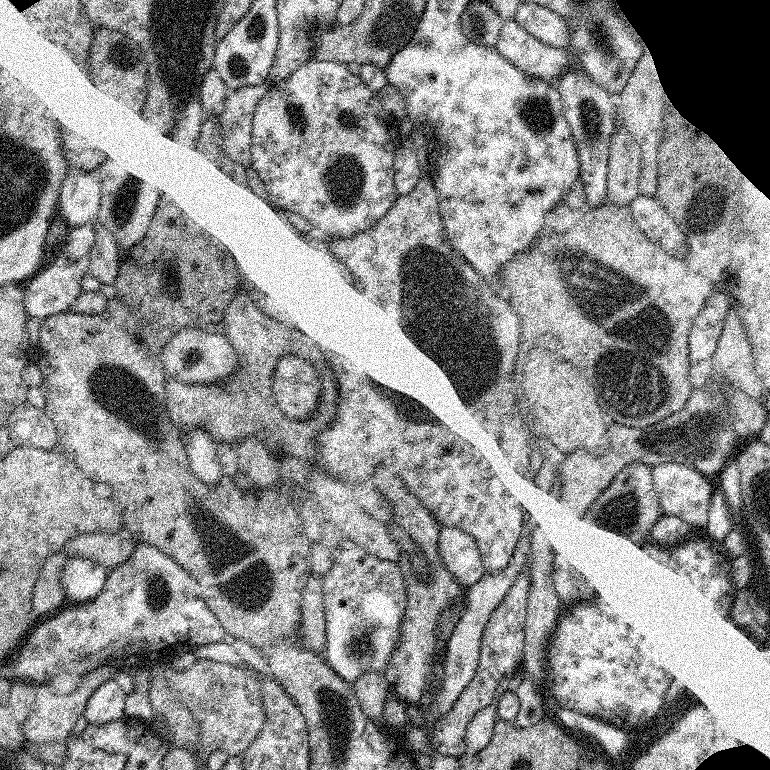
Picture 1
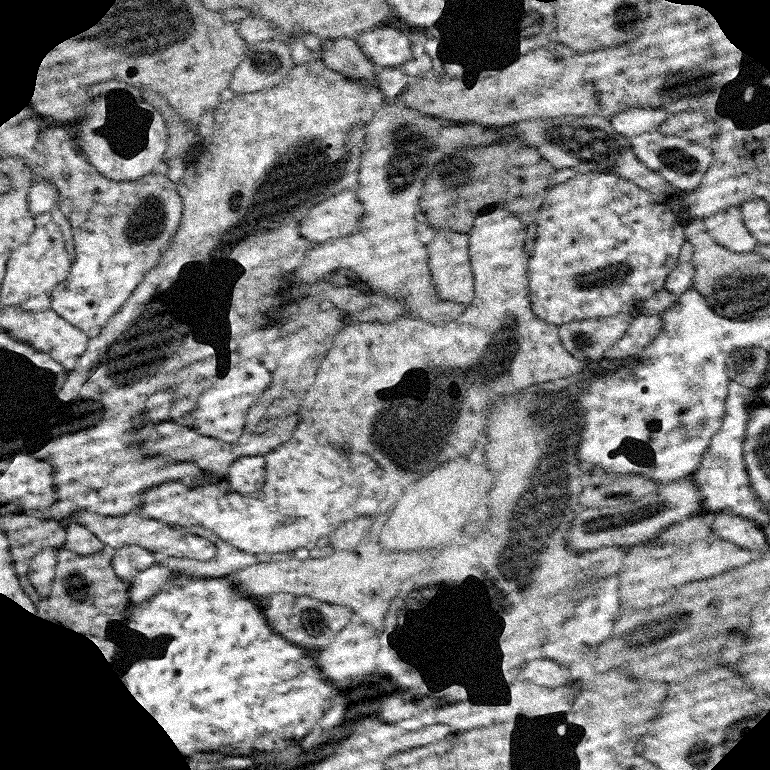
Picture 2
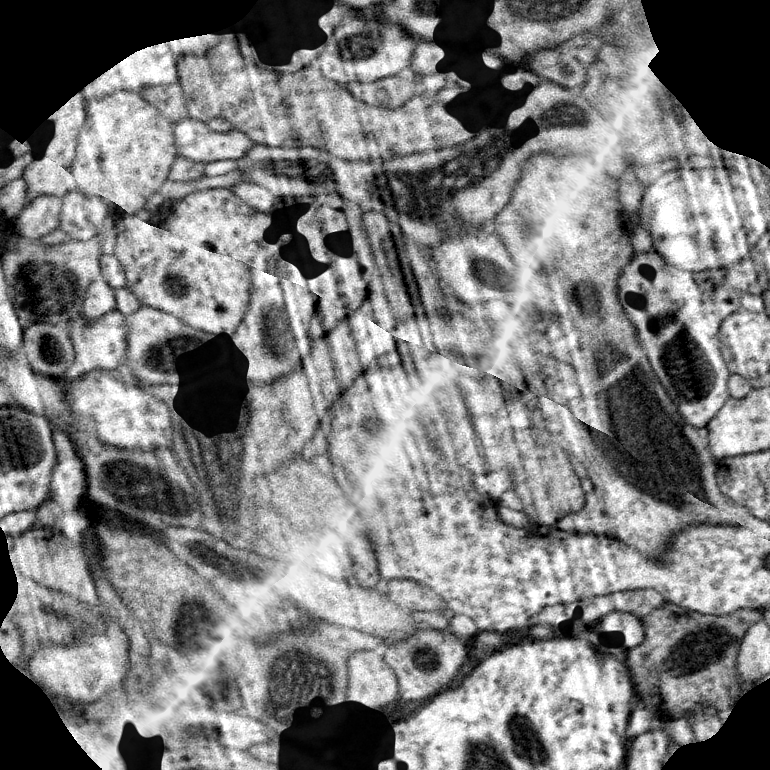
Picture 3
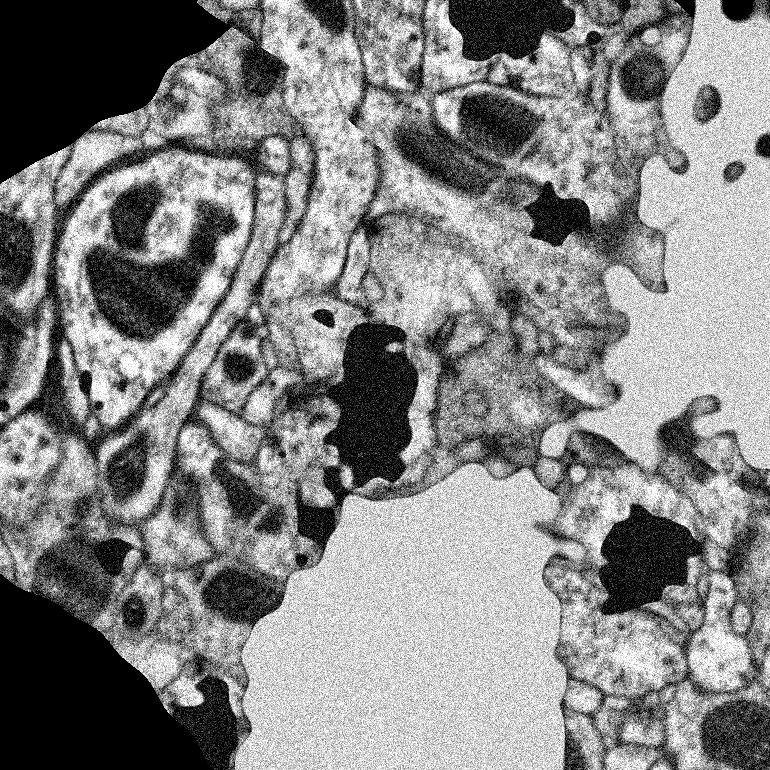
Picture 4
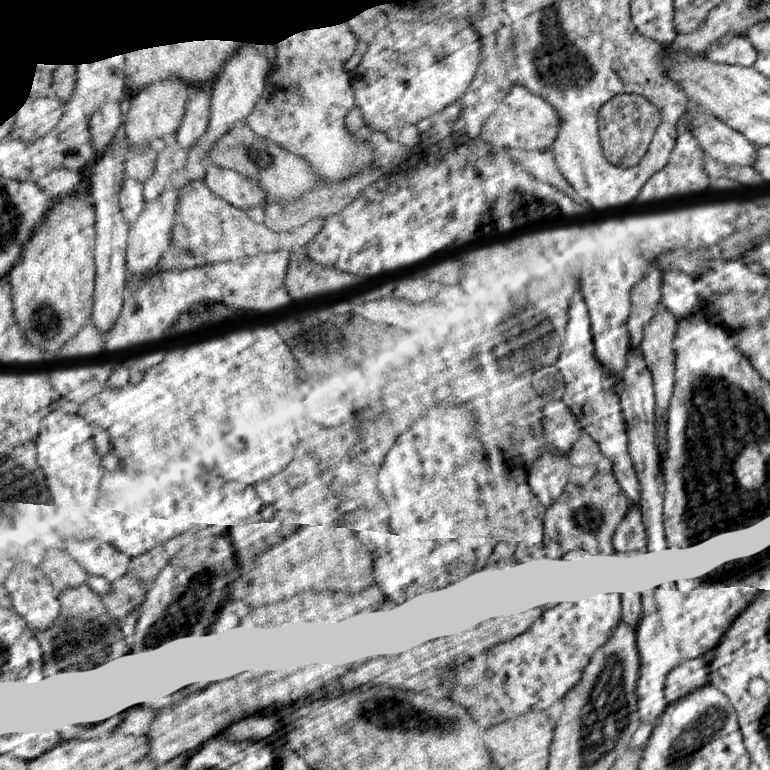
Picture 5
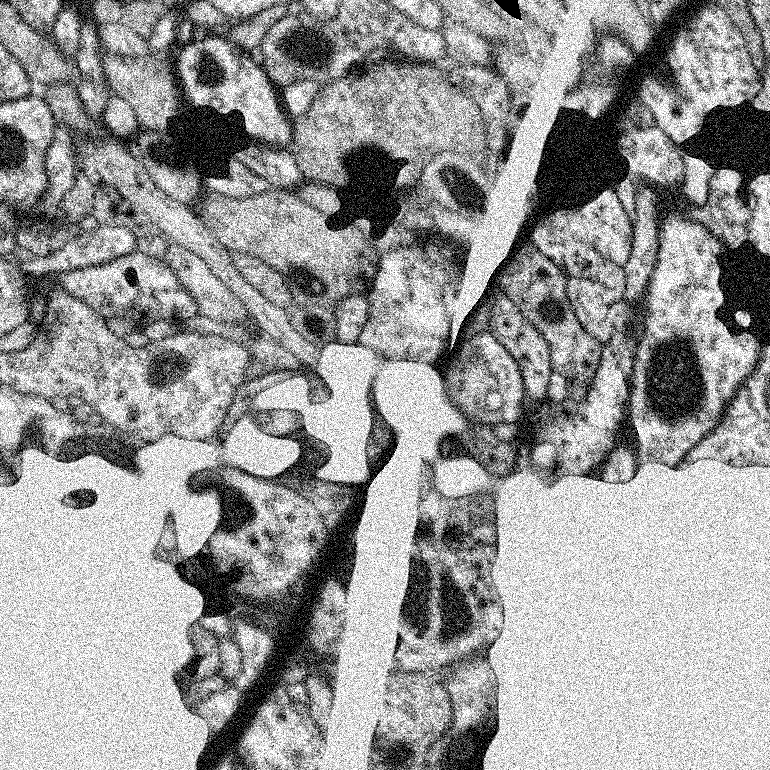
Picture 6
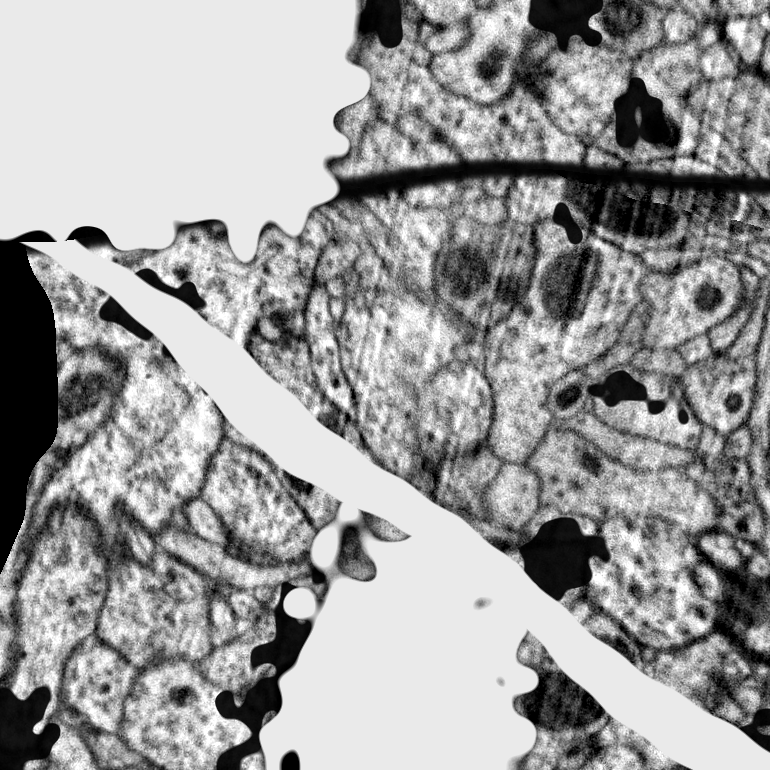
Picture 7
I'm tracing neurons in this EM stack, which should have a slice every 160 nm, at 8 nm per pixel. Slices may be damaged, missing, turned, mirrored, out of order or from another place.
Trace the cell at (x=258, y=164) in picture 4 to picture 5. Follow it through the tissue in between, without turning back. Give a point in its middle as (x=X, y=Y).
(x=678, y=292)

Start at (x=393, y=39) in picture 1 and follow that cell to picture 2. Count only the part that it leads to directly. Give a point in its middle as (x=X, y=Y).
(x=743, y=285)

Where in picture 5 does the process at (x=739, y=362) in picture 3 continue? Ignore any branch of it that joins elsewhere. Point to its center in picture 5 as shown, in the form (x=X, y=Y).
(x=526, y=122)

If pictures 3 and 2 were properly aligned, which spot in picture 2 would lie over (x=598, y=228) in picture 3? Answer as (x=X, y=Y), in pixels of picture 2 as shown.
(x=215, y=158)

